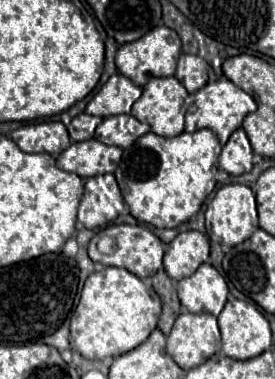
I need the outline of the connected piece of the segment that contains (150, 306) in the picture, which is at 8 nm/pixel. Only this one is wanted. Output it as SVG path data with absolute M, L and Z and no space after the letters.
M104 268L88 276L80 302L70 318L70 336L74 350L88 360L120 356L140 346L158 324L160 298L132 272L124 268Z

